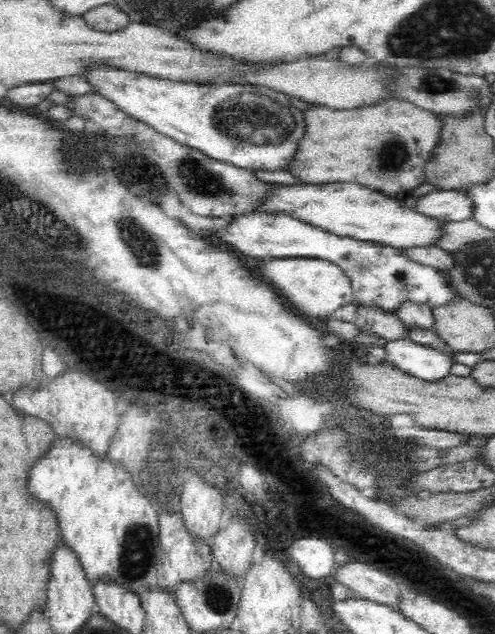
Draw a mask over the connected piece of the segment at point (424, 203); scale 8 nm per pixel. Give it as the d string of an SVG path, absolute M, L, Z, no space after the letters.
M435 189L428 195L413 199L416 210L428 217L446 218L448 222L473 219L472 198L466 192Z

